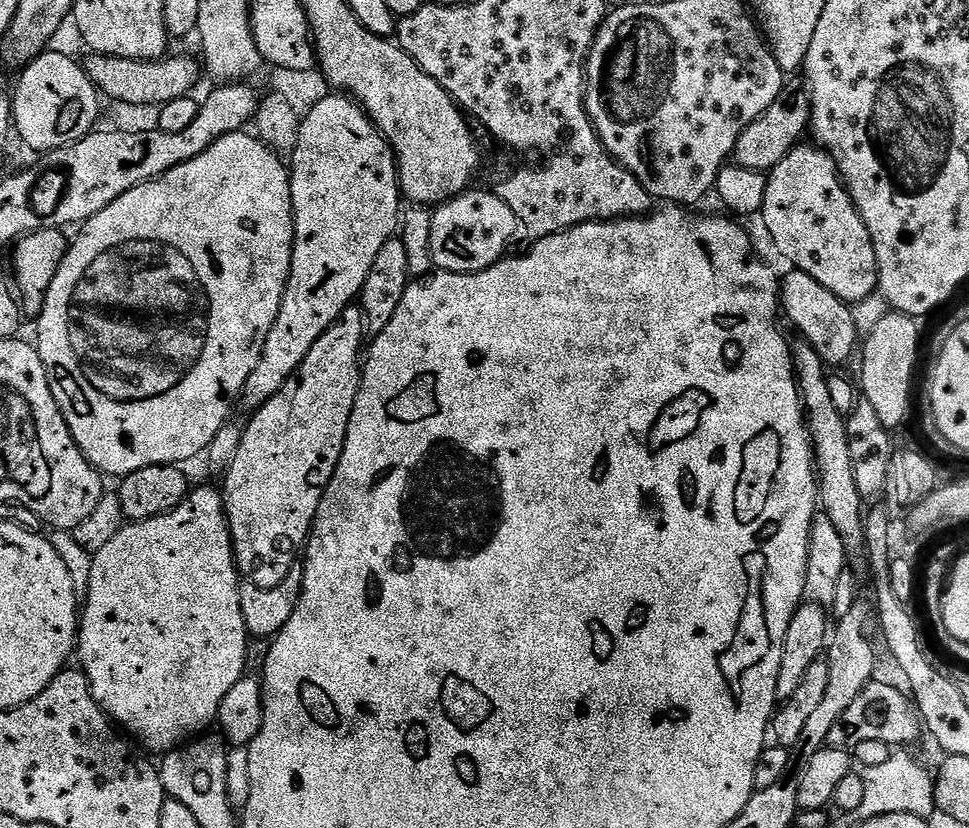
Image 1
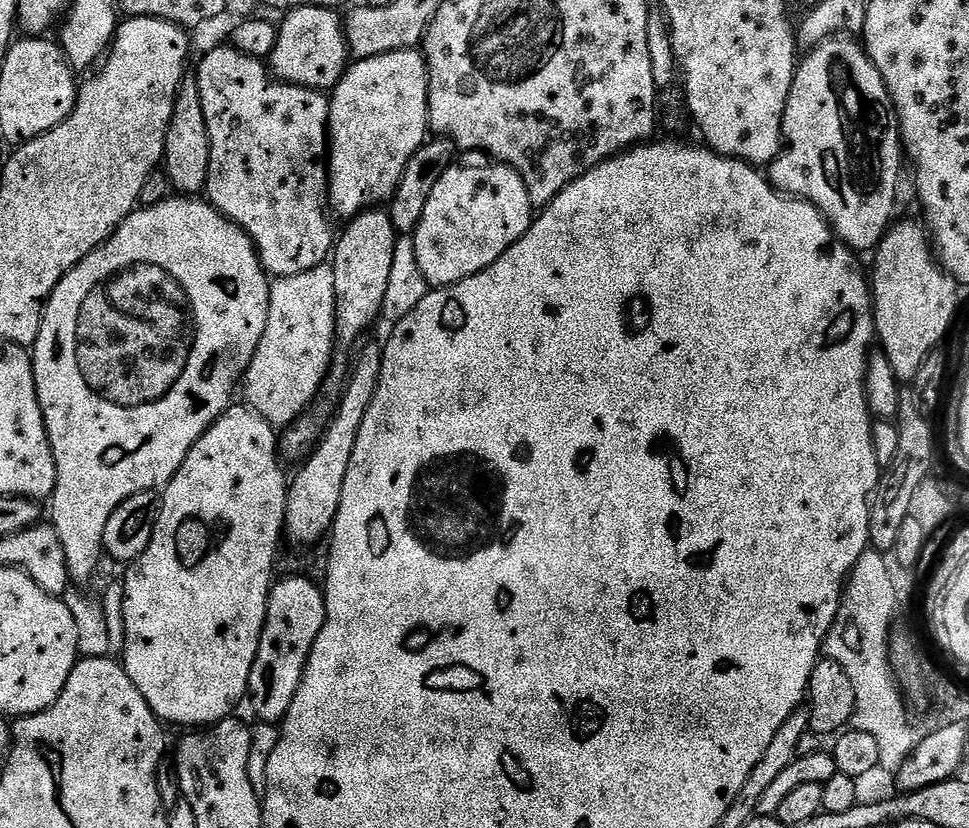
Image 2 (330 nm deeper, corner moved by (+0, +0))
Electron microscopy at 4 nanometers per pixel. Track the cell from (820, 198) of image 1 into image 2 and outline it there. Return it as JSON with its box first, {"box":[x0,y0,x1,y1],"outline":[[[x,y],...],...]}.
{"box":[766,39,902,253],"outline":[[[859,39],[826,40],[805,56],[799,61],[784,111],[786,147],[772,161],[766,175],[773,188],[814,205],[831,224],[833,233],[853,252],[871,253],[893,223],[894,184],[902,172],[900,126],[888,99],[888,87]]]}

